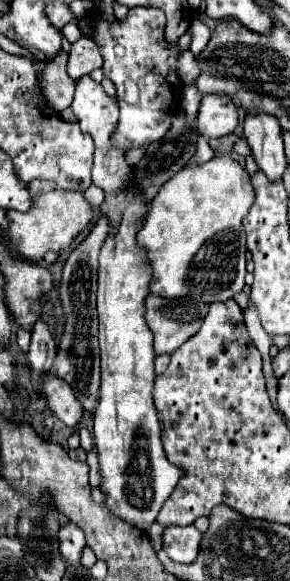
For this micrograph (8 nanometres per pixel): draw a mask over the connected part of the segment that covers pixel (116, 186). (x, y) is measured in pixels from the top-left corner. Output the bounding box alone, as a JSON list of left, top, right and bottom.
[72,75,178,529]

